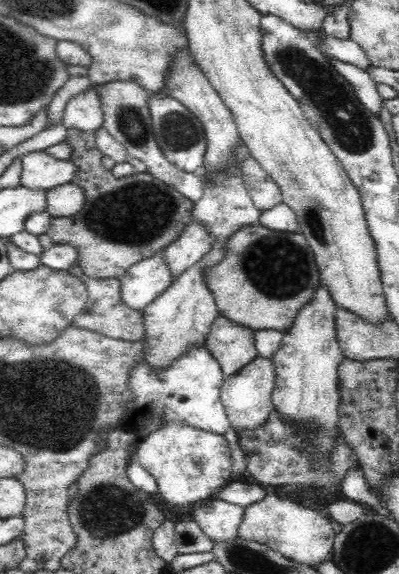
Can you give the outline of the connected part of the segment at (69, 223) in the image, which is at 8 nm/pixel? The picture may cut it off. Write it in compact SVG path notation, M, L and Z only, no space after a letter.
M71 128L65 139L73 147L71 161L79 167L77 176L72 180L77 186L81 186L86 194L83 207L75 215L51 218L46 240L48 244L73 246L76 249L76 265L84 271L85 275L93 279L118 278L122 276L133 264L148 256L161 253L173 243L183 228L193 219L192 209L194 202L187 199L174 187L155 179L149 172L133 172L127 177L117 179L111 170L101 166L102 154L99 152L93 132L84 132Z

